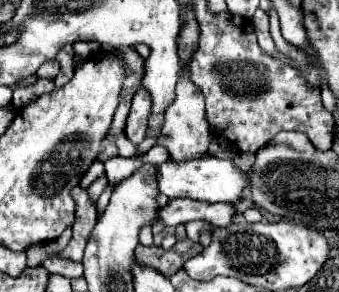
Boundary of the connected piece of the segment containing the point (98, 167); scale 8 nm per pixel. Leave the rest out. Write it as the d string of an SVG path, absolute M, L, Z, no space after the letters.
M96 160L96 162L88 168L88 172L84 174L84 178L82 178L80 186L86 190L86 188L90 188L90 184L92 184L96 178L100 178L100 176L104 176L104 162Z

